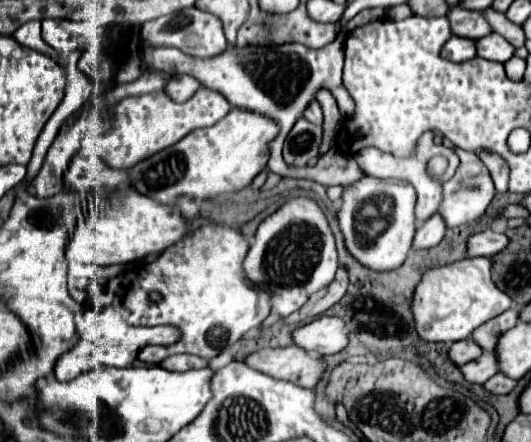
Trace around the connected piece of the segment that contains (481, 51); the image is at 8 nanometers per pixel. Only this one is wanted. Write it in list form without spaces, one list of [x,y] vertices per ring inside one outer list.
[[[499,34],[485,36],[485,40],[477,40],[477,56],[485,58],[485,60],[493,60],[493,62],[505,64],[507,60],[511,60],[515,56],[515,46],[509,44]]]

